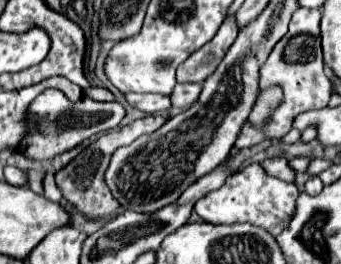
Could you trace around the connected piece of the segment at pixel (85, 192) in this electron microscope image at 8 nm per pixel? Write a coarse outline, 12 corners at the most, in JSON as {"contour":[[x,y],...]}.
{"contour":[[151,114],[89,144],[55,174],[63,198],[91,218],[121,206],[105,184],[119,146],[165,124]]}

